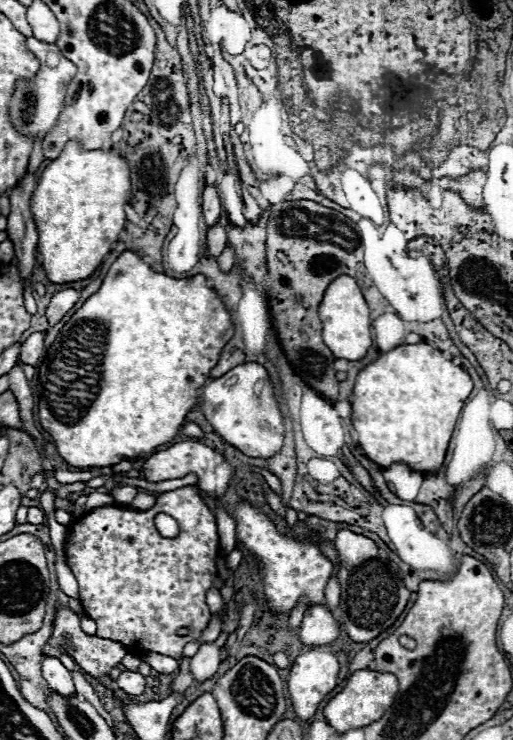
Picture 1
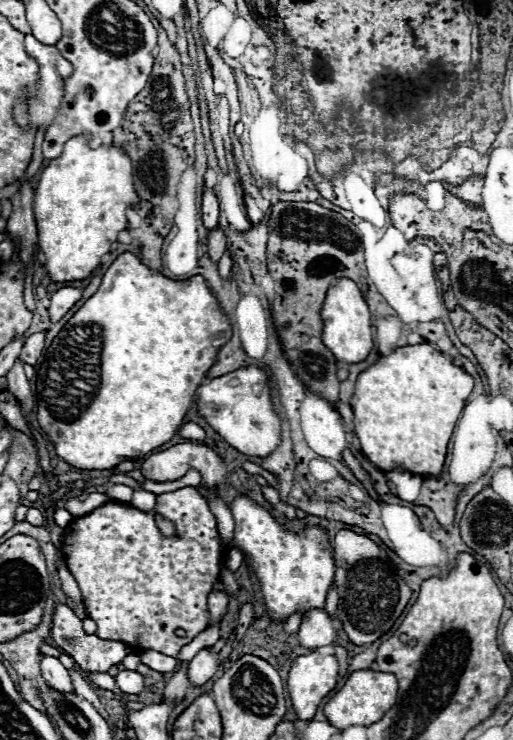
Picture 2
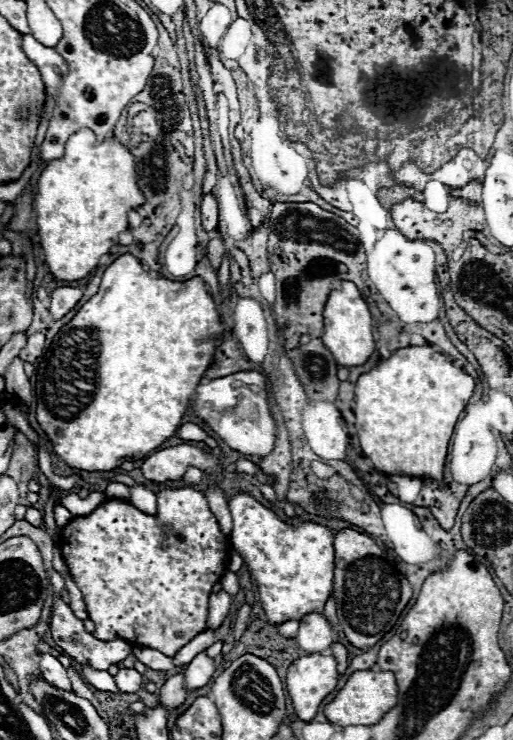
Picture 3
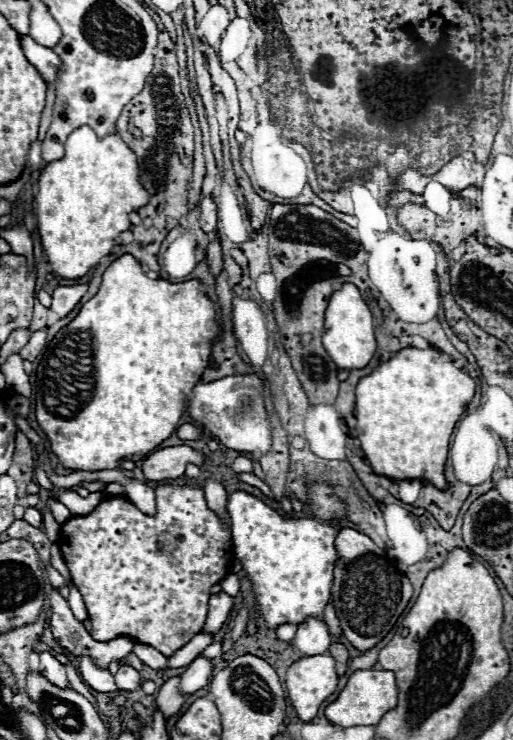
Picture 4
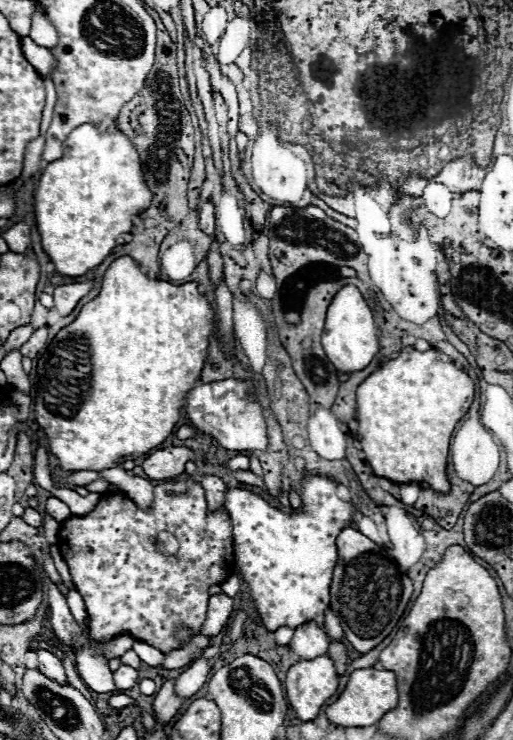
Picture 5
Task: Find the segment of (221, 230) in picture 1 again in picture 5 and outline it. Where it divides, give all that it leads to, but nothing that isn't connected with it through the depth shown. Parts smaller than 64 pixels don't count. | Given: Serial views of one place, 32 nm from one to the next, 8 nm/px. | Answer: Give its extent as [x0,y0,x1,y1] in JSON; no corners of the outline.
[206,240,222,286]

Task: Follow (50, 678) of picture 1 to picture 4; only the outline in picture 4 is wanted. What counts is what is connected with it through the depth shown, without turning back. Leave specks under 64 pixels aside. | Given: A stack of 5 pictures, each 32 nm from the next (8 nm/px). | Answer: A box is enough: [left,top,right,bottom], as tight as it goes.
[40,652,70,688]

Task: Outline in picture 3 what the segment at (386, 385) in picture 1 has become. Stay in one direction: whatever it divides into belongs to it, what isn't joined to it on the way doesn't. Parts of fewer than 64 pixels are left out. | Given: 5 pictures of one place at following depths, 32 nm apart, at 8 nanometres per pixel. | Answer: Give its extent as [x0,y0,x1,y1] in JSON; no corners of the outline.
[352,346,474,482]

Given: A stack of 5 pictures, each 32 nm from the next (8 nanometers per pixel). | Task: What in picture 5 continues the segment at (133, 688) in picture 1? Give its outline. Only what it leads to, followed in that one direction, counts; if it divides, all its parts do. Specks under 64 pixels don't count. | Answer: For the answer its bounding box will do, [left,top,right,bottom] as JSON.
[114,664,138,690]

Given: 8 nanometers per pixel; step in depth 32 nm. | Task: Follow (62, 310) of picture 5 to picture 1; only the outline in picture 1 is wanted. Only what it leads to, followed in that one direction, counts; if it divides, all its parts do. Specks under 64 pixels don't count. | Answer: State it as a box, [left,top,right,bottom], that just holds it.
[46,290,80,326]

